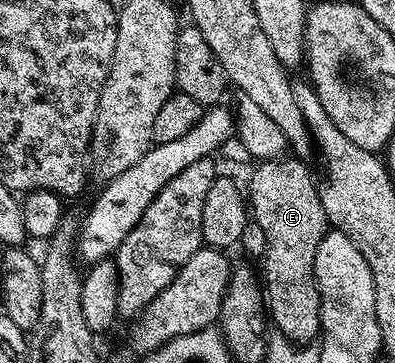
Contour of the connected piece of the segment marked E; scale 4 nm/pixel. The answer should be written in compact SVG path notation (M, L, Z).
M281 158L255 165L252 181L246 184L246 196L254 222L266 234L266 250L262 257L263 299L266 312L276 323L275 331L291 344L308 346L321 335L320 295L314 274L314 254L322 238L330 231L328 215L322 210L320 189L312 181L303 159Z

